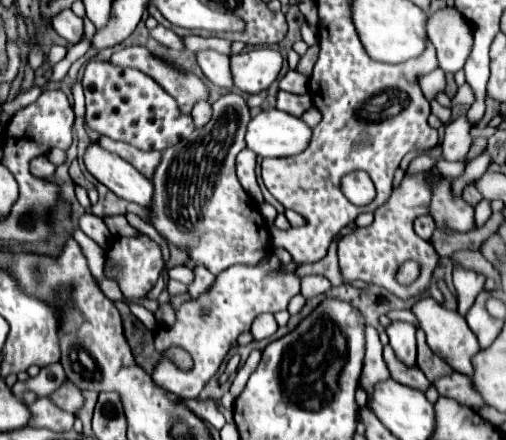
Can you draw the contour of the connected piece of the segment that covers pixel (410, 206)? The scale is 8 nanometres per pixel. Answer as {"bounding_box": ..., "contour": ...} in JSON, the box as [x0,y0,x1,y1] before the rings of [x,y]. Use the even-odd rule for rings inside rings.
{"bounding_box":[338,173,438,297],"contour":[[[426,173],[404,177],[404,181],[392,189],[390,199],[374,211],[374,223],[364,229],[356,229],[352,235],[346,235],[340,241],[338,261],[342,275],[348,281],[378,283],[384,289],[390,289],[398,297],[412,297],[418,295],[422,289],[426,289],[426,285],[432,281],[432,269],[438,263],[438,253],[428,241],[414,235],[412,221],[420,215],[428,215],[428,205],[430,205],[430,189],[426,183]],[[406,261],[416,261],[420,265],[420,275],[414,283],[400,285],[396,281],[396,273],[400,265]]]}

